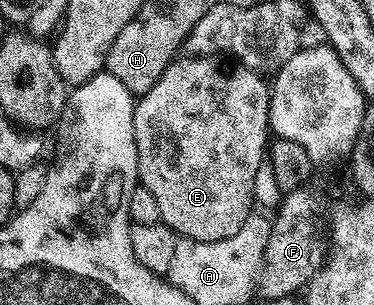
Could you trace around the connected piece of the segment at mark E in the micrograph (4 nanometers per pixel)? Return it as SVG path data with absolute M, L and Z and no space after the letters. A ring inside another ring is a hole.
M181 56L171 61L169 67L156 79L156 83L147 93L137 98L134 107L134 138L136 139L136 155L138 156L138 179L140 184L156 198L160 206L162 224L178 234L179 237L196 239L197 241L215 241L216 239L228 239L244 227L244 219L248 219L255 208L253 184L256 180L256 171L268 153L268 138L270 132L270 87L264 80L263 74L254 73L237 63L221 65L217 56L191 57Z

